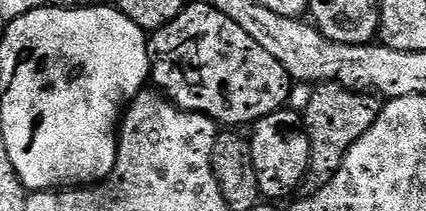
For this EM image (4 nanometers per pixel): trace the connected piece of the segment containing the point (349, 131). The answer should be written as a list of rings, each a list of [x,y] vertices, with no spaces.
[[[321,83],[309,94],[309,102],[303,110],[305,130],[309,136],[309,172],[308,180],[320,187],[330,181],[339,171],[347,151],[366,131],[373,126],[381,114],[382,102],[376,96],[356,93],[341,85]]]

